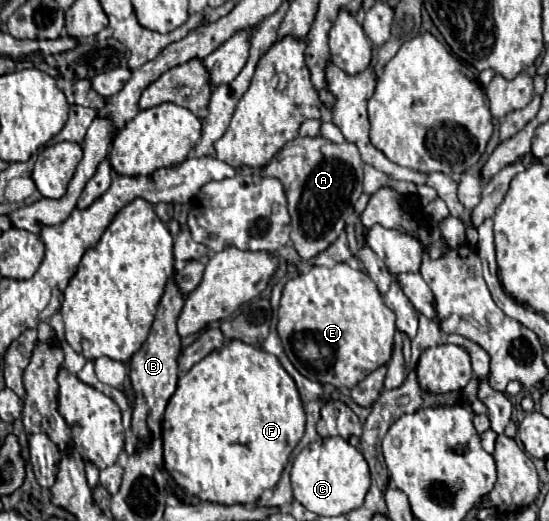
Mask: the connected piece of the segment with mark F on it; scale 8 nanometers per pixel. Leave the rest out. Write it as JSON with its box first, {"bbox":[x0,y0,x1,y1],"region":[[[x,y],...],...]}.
{"bbox":[162,341,306,505],"region":[[[228,341],[220,349],[212,351],[208,357],[204,357],[200,363],[196,363],[188,373],[180,375],[176,393],[170,397],[168,407],[164,411],[164,419],[162,419],[164,467],[172,475],[172,479],[176,481],[176,485],[180,489],[186,487],[190,493],[198,495],[200,501],[210,501],[210,503],[220,503],[220,505],[236,505],[236,503],[250,505],[250,503],[258,501],[262,491],[276,487],[276,483],[280,481],[280,473],[284,471],[284,465],[289,461],[288,455],[292,453],[292,449],[298,445],[298,441],[304,435],[304,425],[306,425],[306,417],[304,417],[304,407],[300,405],[300,395],[296,393],[294,379],[284,371],[280,361],[274,355],[266,353],[264,349],[260,349],[260,347],[248,345],[244,341]]]}

